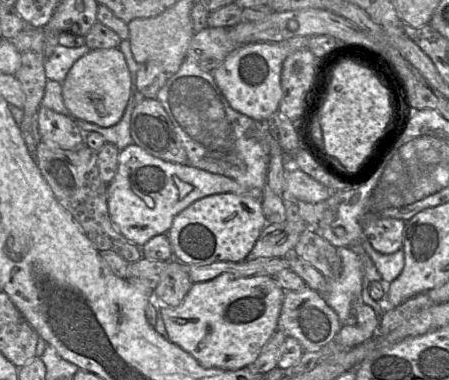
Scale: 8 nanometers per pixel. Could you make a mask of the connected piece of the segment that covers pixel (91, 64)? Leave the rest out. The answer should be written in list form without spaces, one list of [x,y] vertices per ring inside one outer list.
[[[119,48],[90,50],[73,64],[62,83],[63,102],[72,117],[100,127],[111,127],[120,121],[130,91],[130,72]]]

